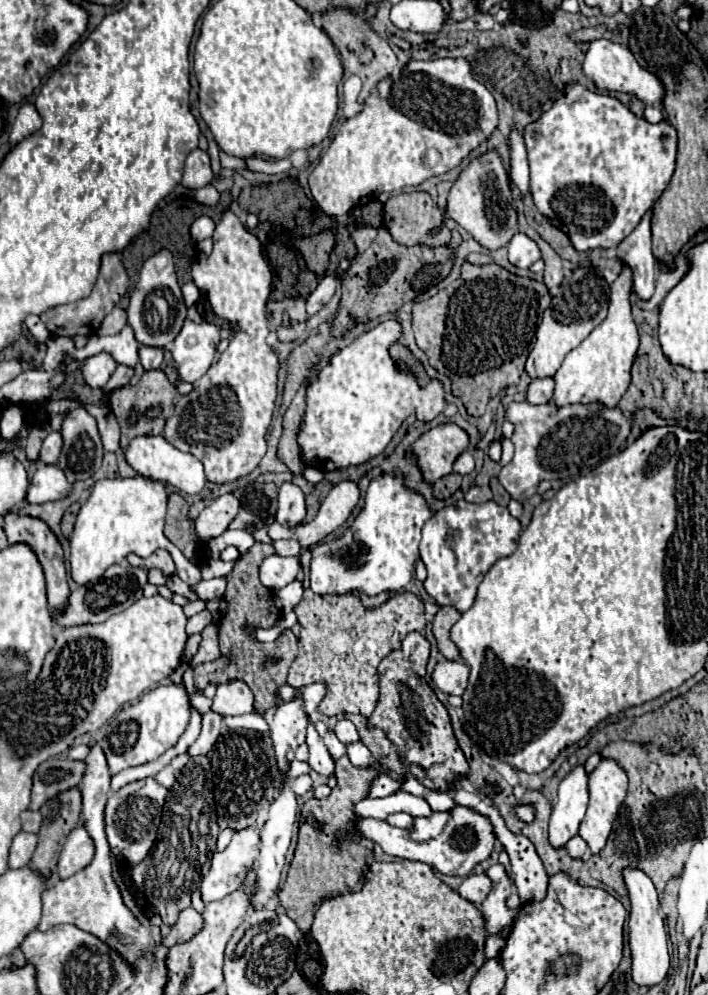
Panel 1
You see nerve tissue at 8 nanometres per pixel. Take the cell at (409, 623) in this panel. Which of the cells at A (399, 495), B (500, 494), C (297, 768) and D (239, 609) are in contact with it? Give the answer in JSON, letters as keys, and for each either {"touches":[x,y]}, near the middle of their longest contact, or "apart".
{"A":{"touches":[332,594]},"B":"apart","C":"apart","D":{"touches":[292,661]}}

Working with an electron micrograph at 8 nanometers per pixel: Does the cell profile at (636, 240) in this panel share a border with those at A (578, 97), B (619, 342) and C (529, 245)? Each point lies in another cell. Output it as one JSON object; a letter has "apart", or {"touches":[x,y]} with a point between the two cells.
{"A":{"touches":[634,228]},"B":{"touches":[631,277]},"C":"apart"}

